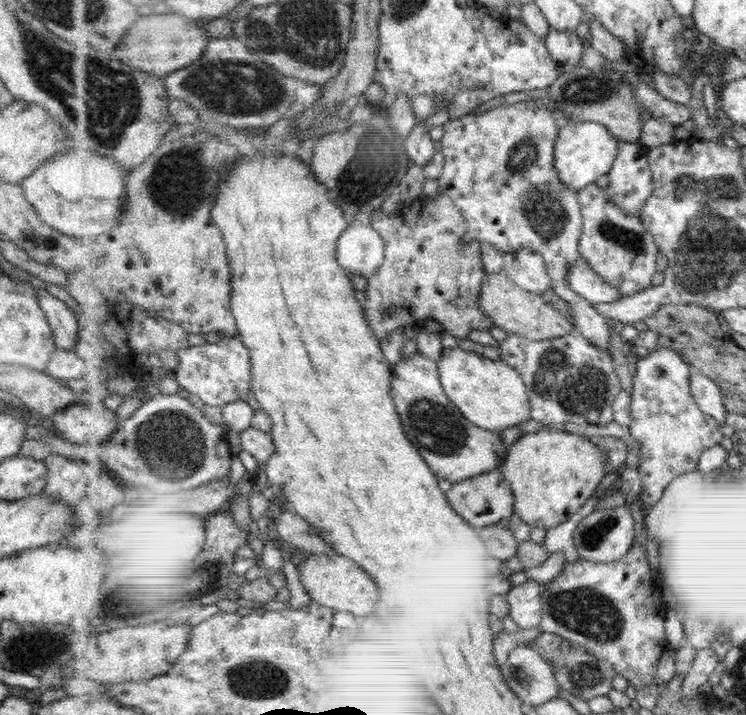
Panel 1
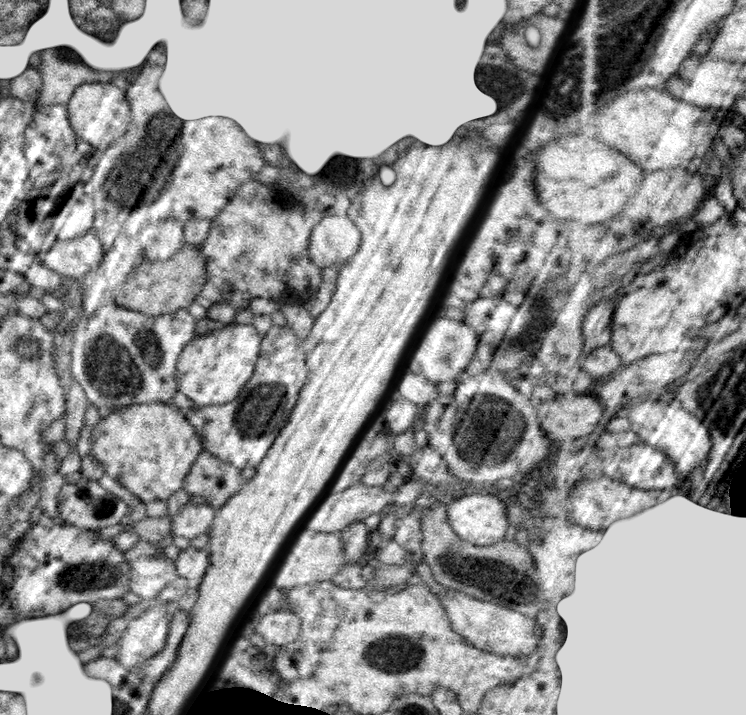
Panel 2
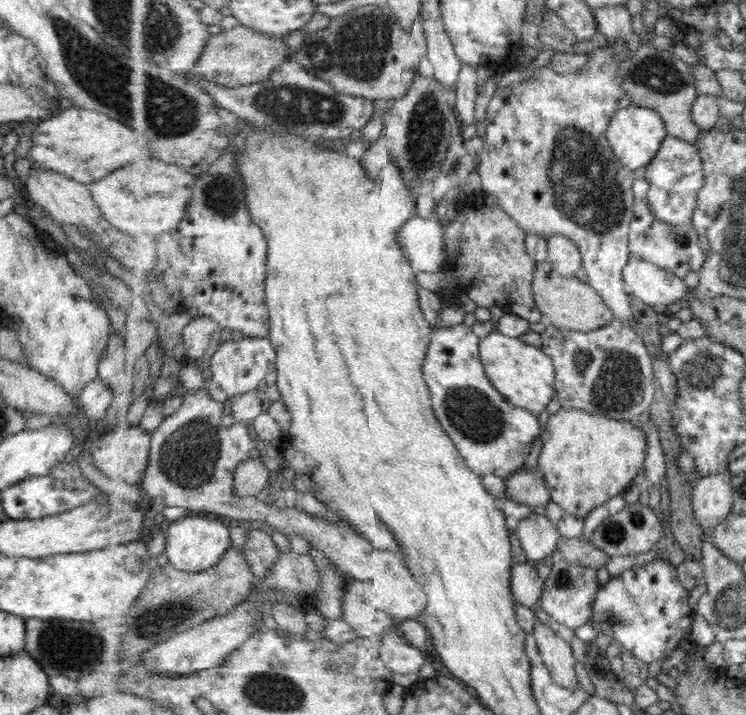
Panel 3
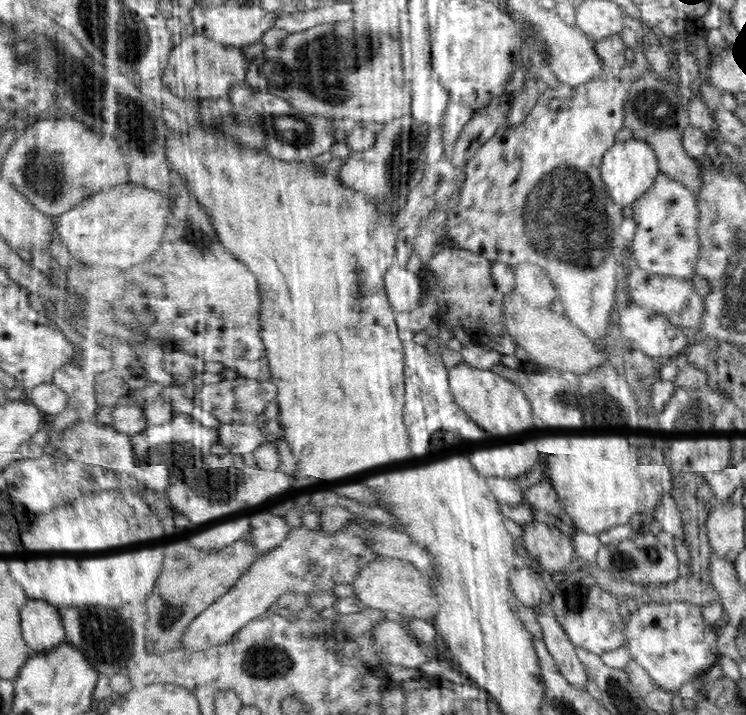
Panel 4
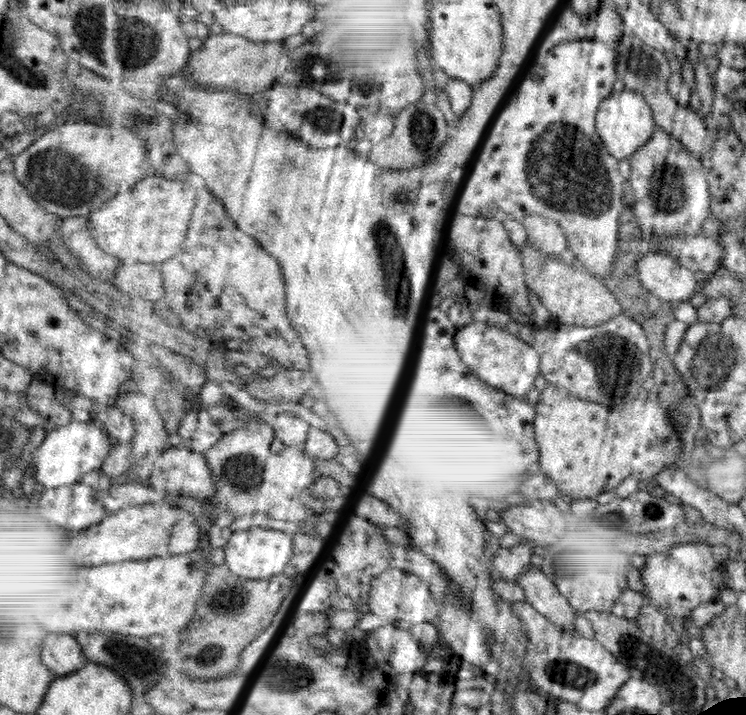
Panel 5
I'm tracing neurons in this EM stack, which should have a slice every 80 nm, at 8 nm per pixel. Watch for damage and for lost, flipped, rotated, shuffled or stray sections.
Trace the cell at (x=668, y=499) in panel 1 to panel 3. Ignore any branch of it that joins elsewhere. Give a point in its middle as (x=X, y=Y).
(x=712, y=497)

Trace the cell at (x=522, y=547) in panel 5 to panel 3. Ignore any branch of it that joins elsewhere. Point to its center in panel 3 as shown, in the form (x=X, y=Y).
(x=527, y=585)

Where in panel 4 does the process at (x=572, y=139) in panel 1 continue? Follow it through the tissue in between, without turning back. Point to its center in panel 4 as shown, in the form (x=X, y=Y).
(x=631, y=168)

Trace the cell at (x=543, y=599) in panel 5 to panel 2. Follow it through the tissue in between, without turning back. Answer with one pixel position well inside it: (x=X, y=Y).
(x=145, y=637)

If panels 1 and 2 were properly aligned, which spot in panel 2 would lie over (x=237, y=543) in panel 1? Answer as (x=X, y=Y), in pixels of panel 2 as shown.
(x=418, y=524)

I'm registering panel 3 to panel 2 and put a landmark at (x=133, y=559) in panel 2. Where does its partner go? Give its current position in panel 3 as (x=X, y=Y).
(x=581, y=590)

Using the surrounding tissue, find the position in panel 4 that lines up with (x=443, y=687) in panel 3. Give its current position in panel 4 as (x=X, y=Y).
(x=453, y=691)

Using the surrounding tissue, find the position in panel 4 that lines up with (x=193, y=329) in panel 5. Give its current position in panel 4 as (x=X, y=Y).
(x=153, y=331)

